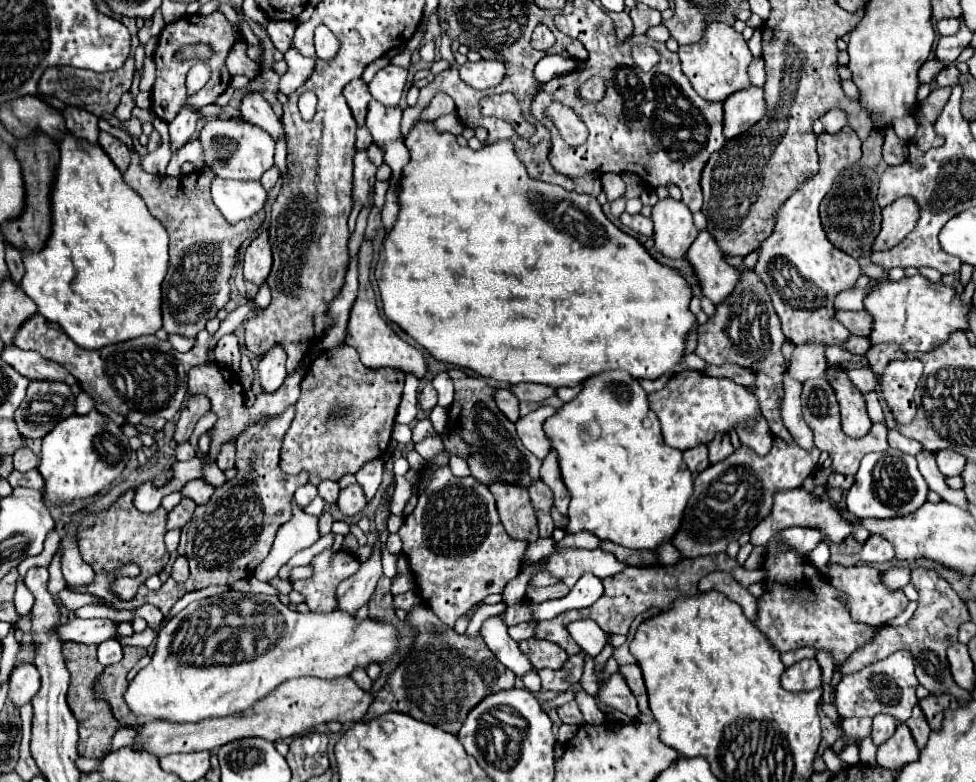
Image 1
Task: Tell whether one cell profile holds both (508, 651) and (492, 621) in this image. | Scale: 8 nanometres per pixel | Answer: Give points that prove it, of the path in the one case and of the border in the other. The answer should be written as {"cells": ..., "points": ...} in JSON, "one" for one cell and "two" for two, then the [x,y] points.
{"cells":"one","points":[[496,637]]}

